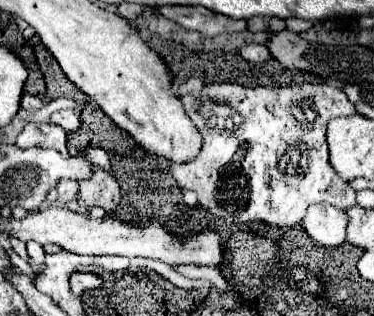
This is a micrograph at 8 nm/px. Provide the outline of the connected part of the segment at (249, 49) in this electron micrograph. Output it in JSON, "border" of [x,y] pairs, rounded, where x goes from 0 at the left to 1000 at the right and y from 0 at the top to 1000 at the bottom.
{"border":[[[663,139],[642,158],[647,184],[658,184],[663,196],[711,196],[727,184],[722,158],[711,146],[695,146],[695,139]]]}

